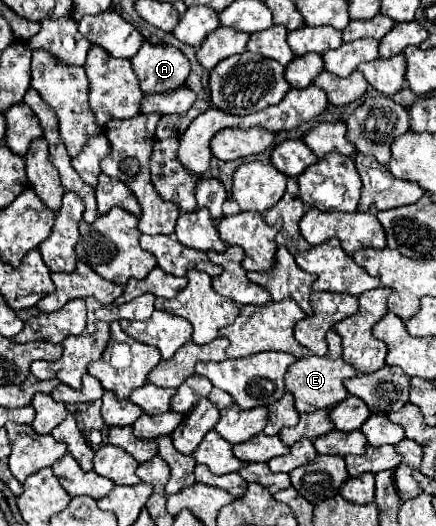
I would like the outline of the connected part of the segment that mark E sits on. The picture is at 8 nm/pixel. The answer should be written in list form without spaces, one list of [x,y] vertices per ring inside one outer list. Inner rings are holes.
[[[335,330],[327,332],[327,356],[305,356],[297,360],[285,374],[285,388],[295,396],[295,408],[297,412],[309,412],[309,410],[329,410],[343,398],[347,398],[347,390],[343,386],[345,378],[351,378],[357,374],[357,370],[343,362],[341,358],[341,338]]]

